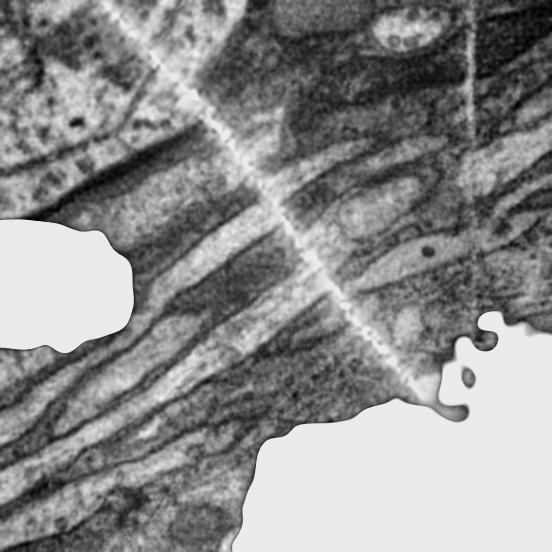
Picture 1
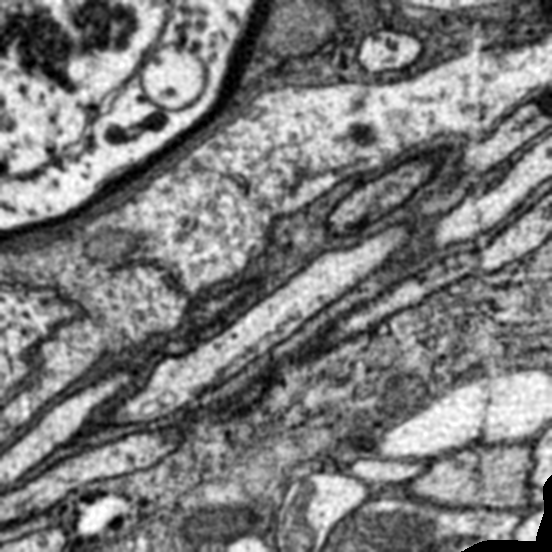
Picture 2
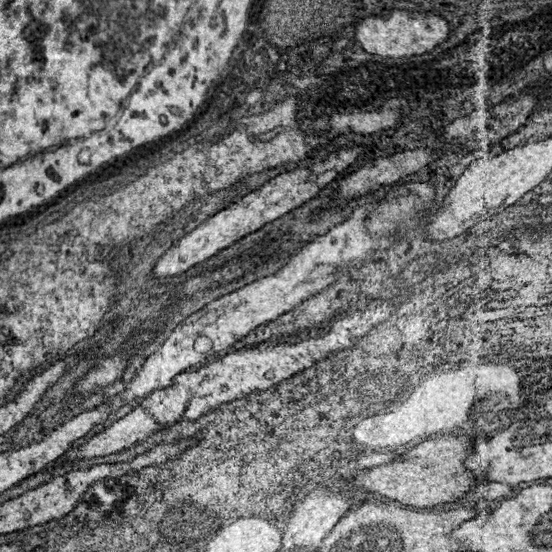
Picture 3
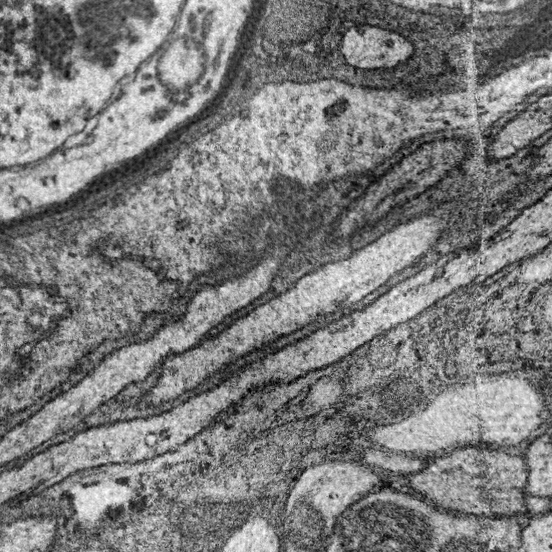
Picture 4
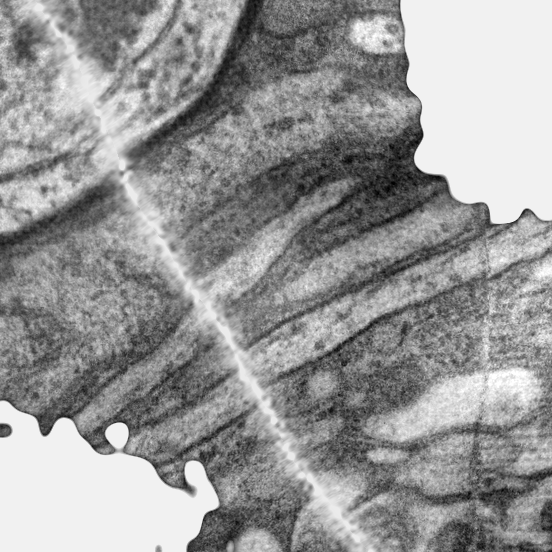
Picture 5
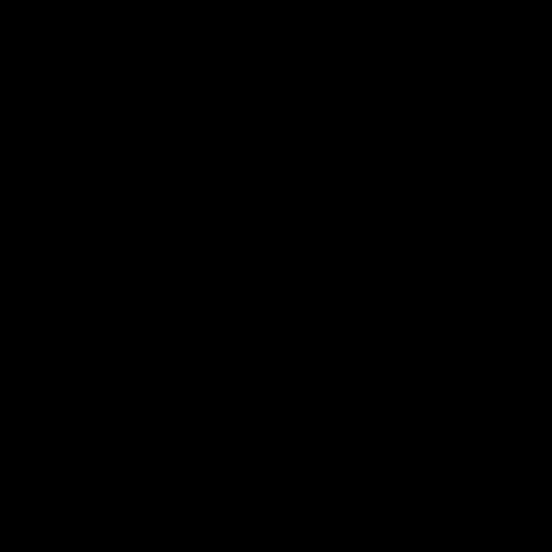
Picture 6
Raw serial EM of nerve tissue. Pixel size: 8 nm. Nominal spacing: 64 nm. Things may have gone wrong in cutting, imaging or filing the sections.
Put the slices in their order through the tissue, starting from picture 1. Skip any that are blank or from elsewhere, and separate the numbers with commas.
1, 3, 5, 4, 2

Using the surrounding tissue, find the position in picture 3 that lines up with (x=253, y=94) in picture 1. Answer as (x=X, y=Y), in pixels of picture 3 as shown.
(x=256, y=101)

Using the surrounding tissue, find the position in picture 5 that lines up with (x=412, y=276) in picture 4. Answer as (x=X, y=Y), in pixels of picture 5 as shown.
(x=421, y=263)

